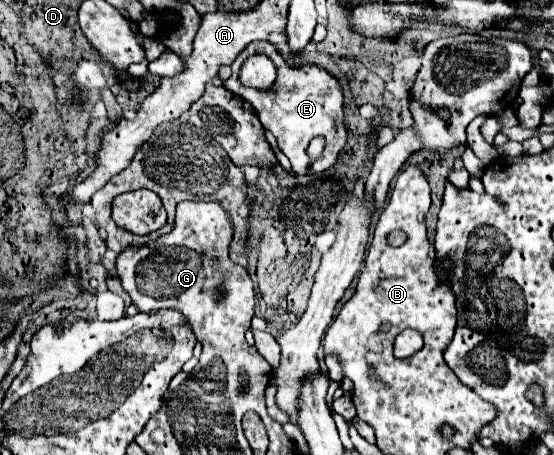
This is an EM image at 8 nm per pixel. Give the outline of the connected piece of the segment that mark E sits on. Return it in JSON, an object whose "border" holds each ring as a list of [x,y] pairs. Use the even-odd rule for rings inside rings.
{"border":[[[251,42],[251,44],[247,44],[245,52],[241,52],[235,58],[231,68],[233,68],[233,74],[231,74],[231,78],[227,78],[223,82],[223,86],[229,92],[247,100],[255,108],[261,124],[277,138],[277,146],[289,158],[295,174],[323,172],[337,162],[339,154],[343,152],[343,148],[347,144],[349,132],[347,132],[347,126],[341,120],[343,118],[343,90],[339,86],[339,80],[333,74],[329,74],[327,70],[323,70],[315,64],[303,64],[303,66],[287,64],[271,42]],[[255,52],[271,56],[275,66],[279,68],[279,78],[275,80],[273,92],[247,92],[245,86],[239,84],[239,68]],[[317,134],[325,136],[325,140],[327,140],[325,152],[323,152],[321,160],[309,162],[309,158],[305,156],[305,148],[307,148],[309,140],[315,138]]]}

